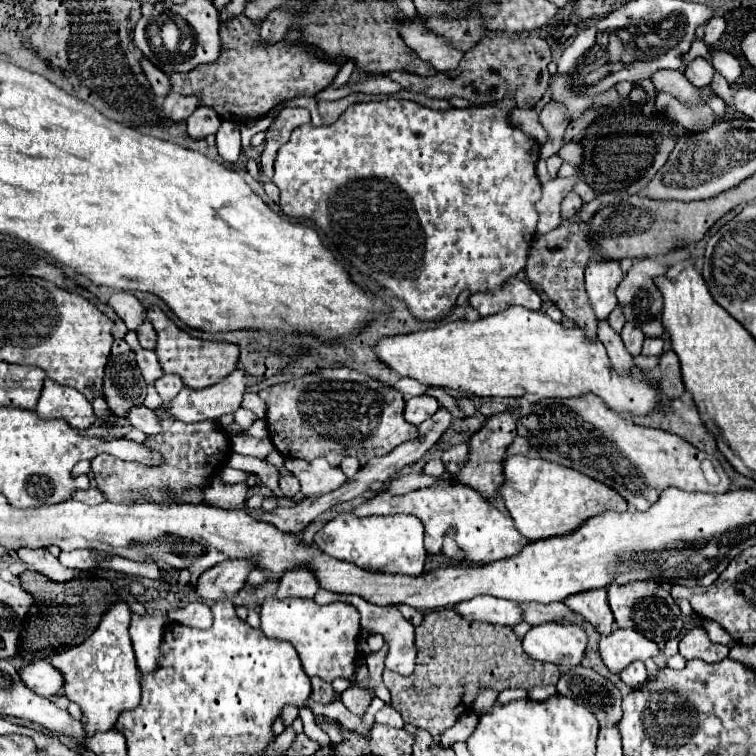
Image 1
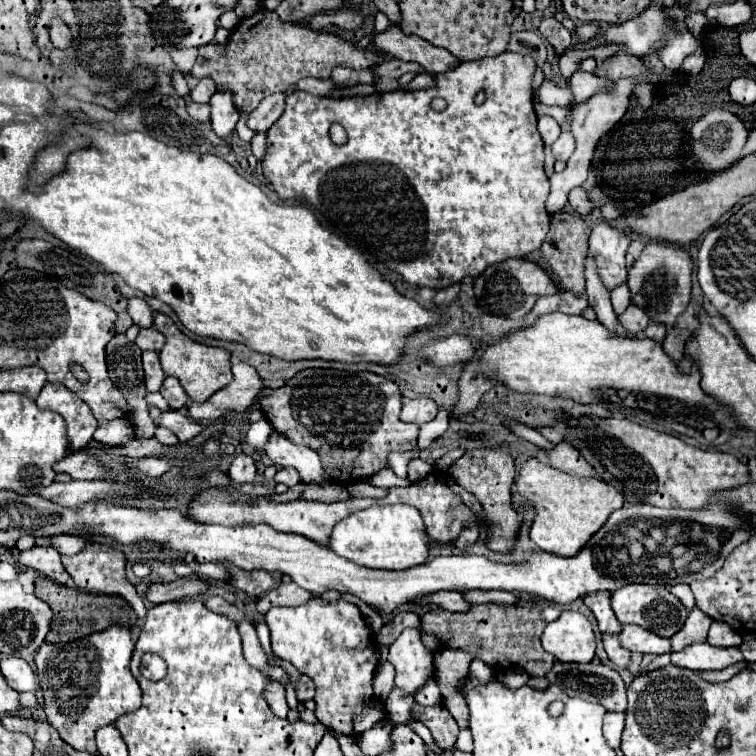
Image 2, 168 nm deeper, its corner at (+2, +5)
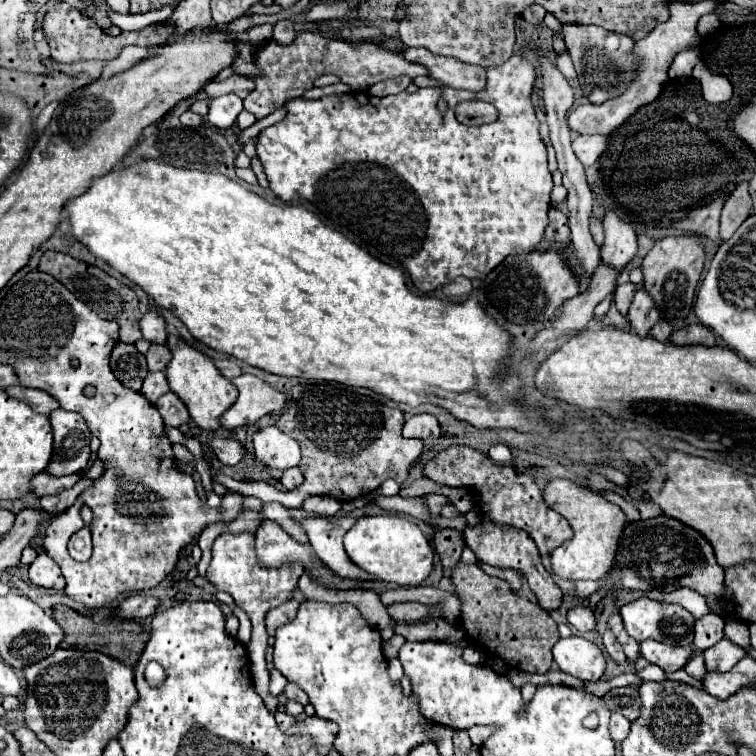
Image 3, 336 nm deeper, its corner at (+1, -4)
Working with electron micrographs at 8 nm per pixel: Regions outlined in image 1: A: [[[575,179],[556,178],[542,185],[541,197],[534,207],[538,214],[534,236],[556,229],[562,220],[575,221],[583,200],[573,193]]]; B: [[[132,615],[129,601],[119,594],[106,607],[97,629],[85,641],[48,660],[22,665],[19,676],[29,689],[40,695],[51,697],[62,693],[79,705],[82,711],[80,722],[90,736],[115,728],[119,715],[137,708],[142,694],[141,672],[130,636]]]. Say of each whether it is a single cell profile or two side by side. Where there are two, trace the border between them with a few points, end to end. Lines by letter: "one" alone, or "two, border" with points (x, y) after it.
A: two, border (571, 192), (560, 201), (559, 211), (562, 219)
B: two, border (47, 661), (55, 666), (64, 677), (61, 692)

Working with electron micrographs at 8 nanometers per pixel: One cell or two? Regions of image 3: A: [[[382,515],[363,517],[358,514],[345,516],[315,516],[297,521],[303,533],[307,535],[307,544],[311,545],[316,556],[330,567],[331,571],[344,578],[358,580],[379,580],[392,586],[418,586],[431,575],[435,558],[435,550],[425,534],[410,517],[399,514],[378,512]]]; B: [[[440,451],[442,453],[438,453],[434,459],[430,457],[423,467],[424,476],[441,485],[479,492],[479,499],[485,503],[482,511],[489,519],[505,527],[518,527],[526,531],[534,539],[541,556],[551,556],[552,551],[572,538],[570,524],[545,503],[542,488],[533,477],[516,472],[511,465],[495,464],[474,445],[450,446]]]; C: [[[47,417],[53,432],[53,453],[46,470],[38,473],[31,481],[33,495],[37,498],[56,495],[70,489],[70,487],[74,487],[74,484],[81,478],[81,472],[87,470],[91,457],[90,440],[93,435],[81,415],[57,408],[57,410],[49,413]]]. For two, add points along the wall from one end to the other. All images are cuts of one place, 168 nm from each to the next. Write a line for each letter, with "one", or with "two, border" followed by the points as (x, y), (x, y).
A: two, border (360, 515), (343, 535), (342, 546), (347, 556), (375, 579)
B: one
C: two, border (44, 470), (54, 475), (69, 474), (71, 472), (80, 474)

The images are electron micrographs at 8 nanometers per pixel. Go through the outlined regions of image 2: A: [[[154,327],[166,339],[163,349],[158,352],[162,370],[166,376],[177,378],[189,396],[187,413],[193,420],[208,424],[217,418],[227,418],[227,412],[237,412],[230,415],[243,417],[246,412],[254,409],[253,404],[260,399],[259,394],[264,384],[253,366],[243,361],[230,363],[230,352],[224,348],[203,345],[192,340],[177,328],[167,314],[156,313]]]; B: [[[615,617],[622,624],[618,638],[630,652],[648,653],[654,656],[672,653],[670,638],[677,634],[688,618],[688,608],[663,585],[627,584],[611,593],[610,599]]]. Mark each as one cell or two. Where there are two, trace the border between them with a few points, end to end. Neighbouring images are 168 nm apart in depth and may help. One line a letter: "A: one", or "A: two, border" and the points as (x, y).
A: two, border (232, 363), (232, 380), (230, 382), (215, 391), (204, 401), (190, 401)
B: two, border (622, 625), (635, 624), (669, 639)

